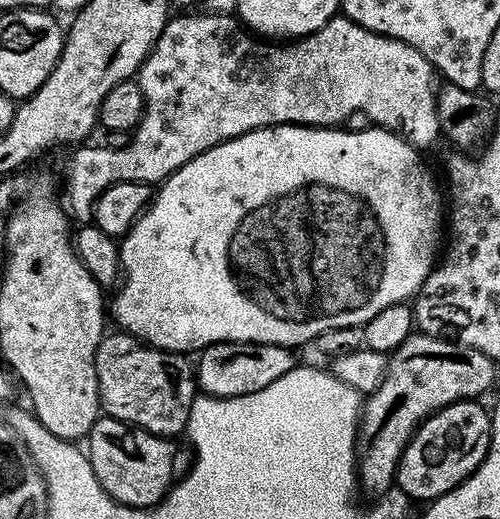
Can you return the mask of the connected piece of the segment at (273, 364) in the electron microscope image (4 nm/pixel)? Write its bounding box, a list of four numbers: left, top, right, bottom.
[197,344,297,396]

